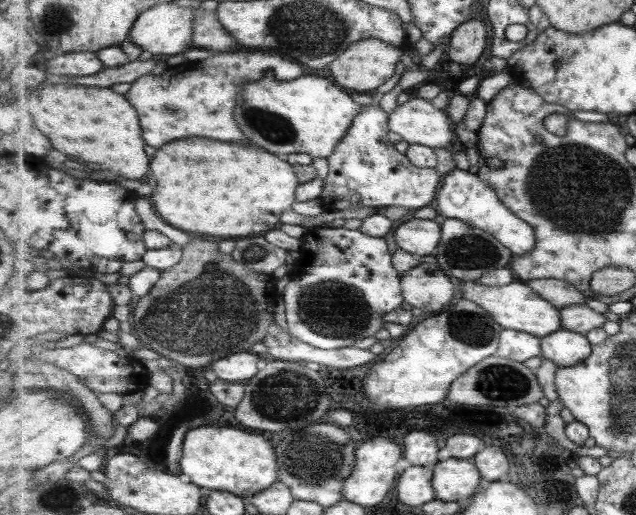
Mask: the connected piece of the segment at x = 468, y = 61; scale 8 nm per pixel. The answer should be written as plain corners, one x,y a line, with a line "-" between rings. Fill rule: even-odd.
470,19
461,24
451,35
446,49
450,60
472,66
487,49
487,27
483,21

